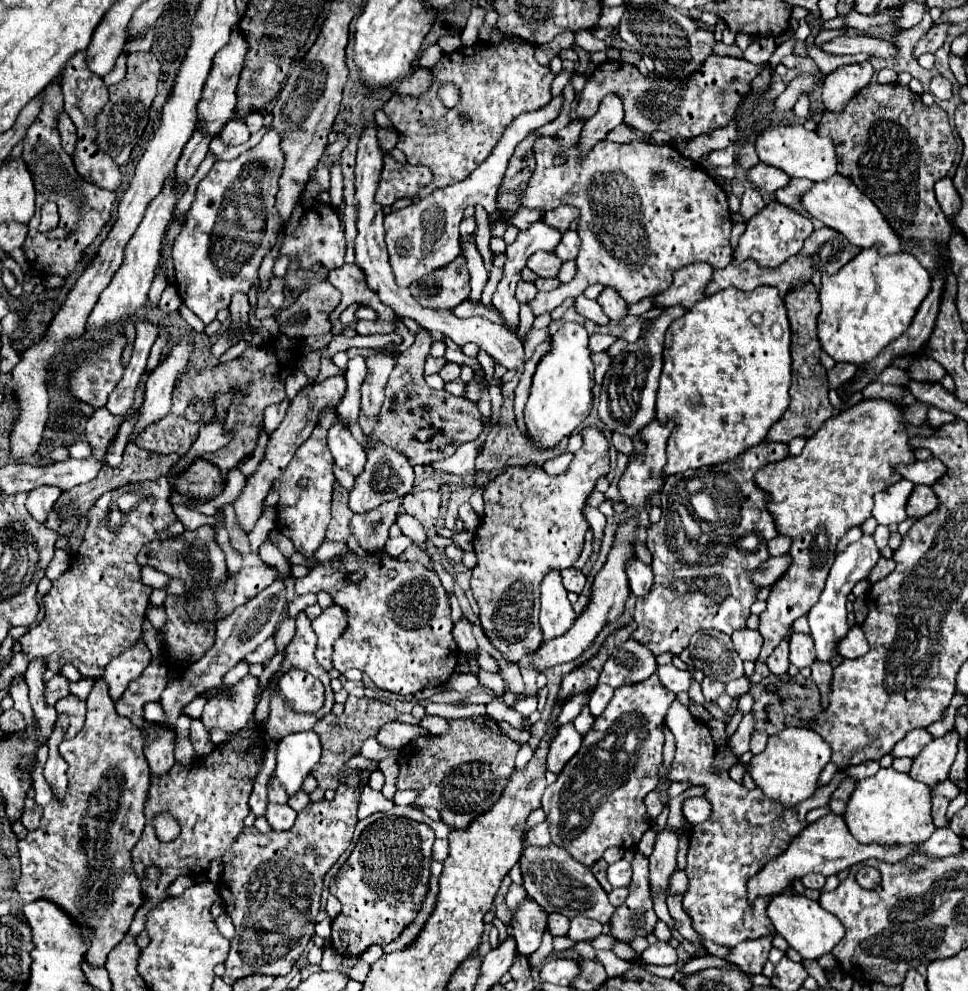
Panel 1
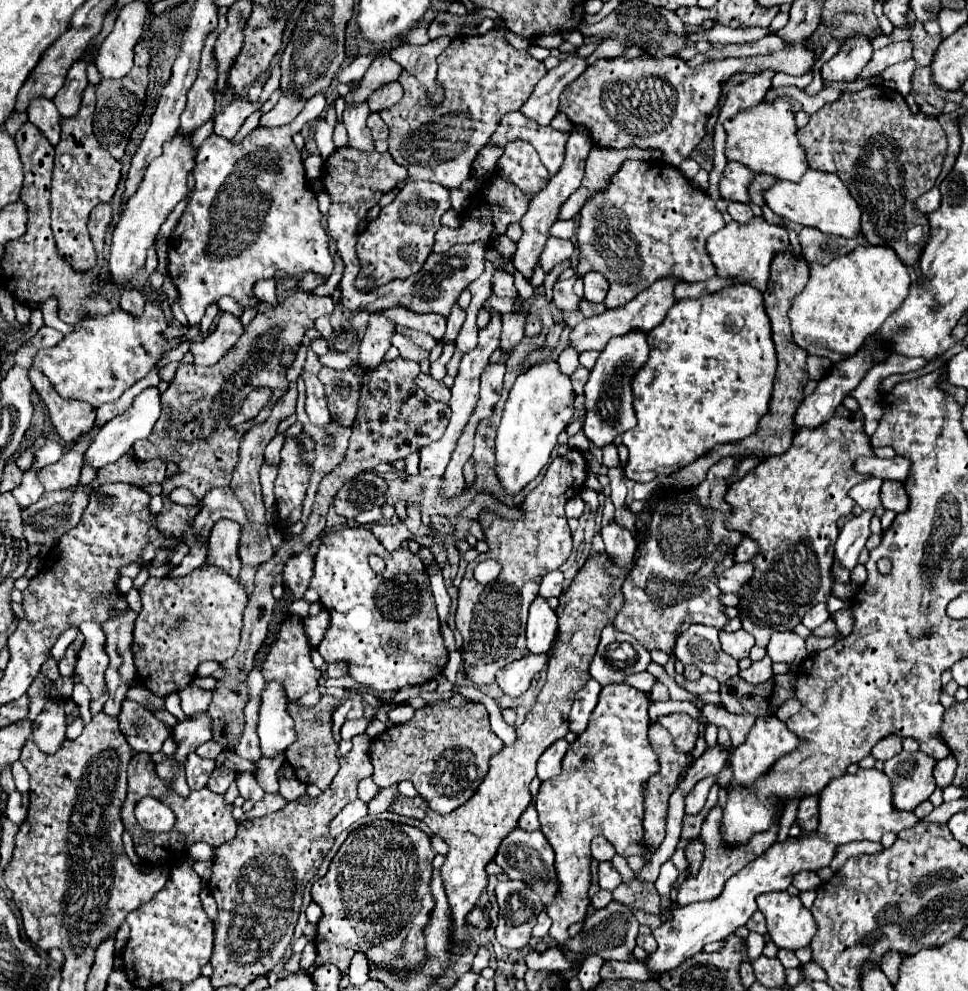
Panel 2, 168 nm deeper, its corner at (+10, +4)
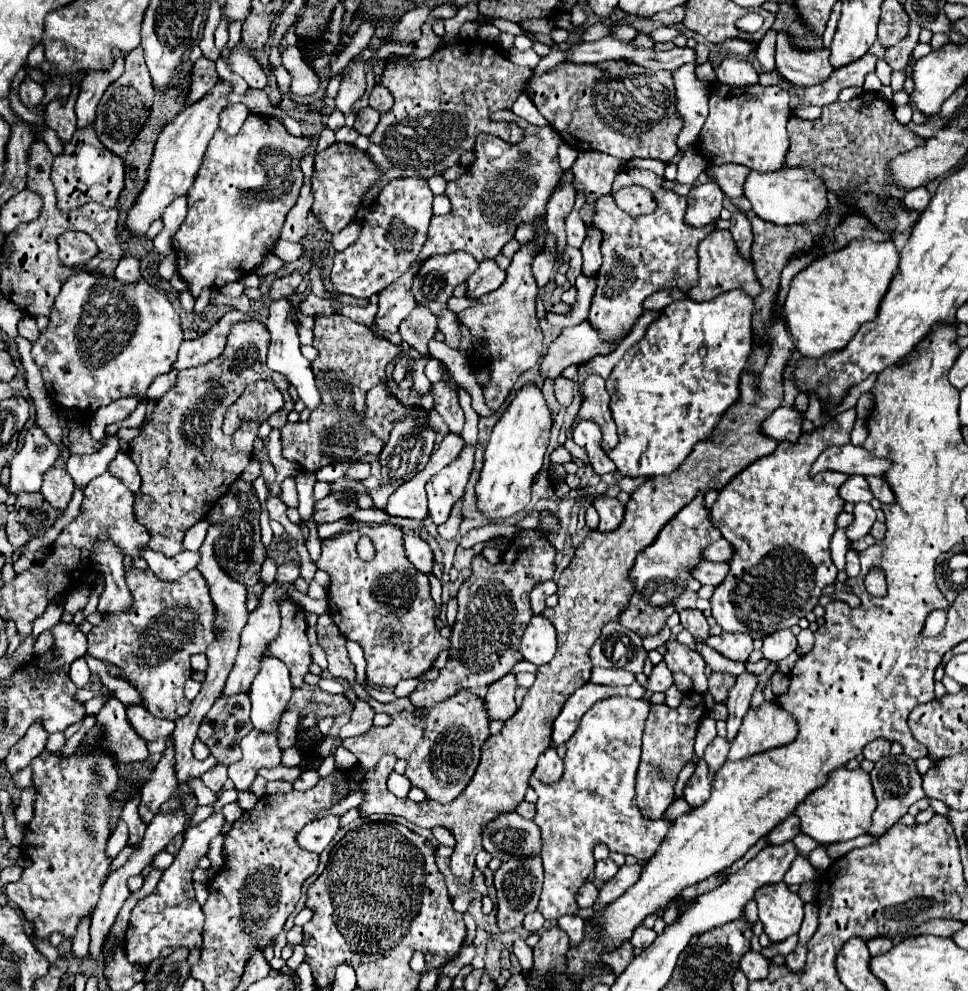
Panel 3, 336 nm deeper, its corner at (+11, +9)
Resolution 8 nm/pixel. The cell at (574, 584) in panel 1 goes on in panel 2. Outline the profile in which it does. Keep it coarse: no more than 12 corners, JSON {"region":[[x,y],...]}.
{"region":[[551,571],[541,581],[539,595],[559,597],[563,593],[563,573]]}

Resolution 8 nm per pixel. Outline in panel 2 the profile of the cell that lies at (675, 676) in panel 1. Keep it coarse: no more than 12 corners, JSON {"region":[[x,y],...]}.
{"region":[[649,671],[633,673],[625,683],[648,692],[657,683]]}

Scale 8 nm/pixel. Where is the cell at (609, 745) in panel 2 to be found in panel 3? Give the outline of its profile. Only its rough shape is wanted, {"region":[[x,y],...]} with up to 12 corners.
{"region":[[648,700],[594,704],[538,782],[546,920],[574,914],[593,850],[654,856],[636,806]]}

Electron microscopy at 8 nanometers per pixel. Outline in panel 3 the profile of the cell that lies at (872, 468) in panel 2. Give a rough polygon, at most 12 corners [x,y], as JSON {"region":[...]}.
{"region":[[862,446],[824,450],[810,468],[846,476],[882,476],[890,460],[870,456]]}

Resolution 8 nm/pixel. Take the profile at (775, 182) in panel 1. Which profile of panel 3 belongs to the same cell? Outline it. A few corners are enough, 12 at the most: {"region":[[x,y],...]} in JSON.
{"region":[[708,180],[692,186],[684,222],[708,226],[718,220],[724,194]]}

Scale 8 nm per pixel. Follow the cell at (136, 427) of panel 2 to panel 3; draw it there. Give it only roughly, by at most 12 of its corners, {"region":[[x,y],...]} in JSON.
{"region":[[118,438],[102,440],[100,452],[72,454],[66,472],[74,486],[84,486],[106,472],[108,462],[120,450]]}

